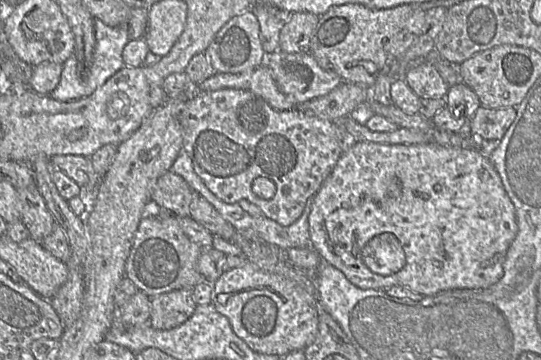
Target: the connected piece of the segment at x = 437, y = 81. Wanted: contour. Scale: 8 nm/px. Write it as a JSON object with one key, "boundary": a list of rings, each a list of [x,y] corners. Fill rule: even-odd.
{"boundary":[[[426,61],[412,66],[404,80],[420,99],[444,98],[450,88],[437,69]]]}

